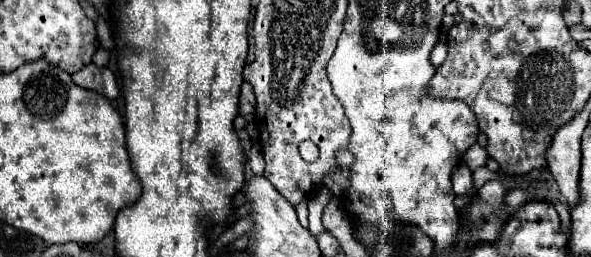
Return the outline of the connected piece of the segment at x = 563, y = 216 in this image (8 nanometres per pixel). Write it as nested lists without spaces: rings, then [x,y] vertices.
[[[555,201],[553,207],[555,207],[557,213],[559,213],[561,229],[563,229],[565,237],[571,237],[571,211],[569,211],[569,205],[565,205],[565,203],[561,203],[561,201]]]

